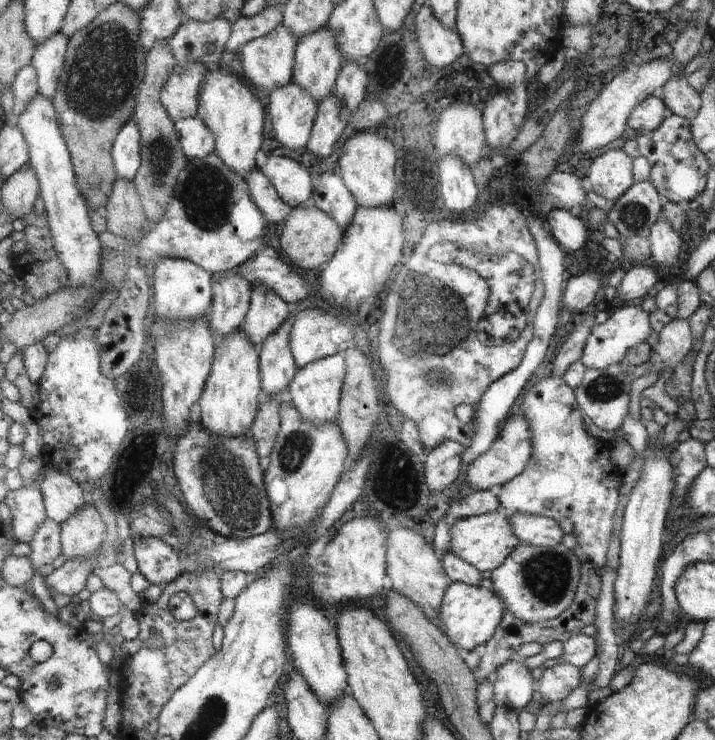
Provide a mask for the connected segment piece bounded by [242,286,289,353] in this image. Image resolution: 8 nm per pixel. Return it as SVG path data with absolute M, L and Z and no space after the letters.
M255 286L253 290L247 320L242 328L260 353L267 336L277 332L277 328L289 319L289 306L284 298L265 286Z

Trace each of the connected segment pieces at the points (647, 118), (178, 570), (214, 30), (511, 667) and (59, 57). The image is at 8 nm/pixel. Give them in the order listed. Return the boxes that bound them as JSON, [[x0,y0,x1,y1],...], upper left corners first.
[[627,95,672,132],[133,537,183,587],[168,17,232,64],[493,659,537,713],[32,32,69,101]]

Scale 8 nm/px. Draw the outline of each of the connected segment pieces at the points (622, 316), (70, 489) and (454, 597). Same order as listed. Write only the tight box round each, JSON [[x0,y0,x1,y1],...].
[[581,305,650,369],[41,467,86,524],[438,581,506,650]]

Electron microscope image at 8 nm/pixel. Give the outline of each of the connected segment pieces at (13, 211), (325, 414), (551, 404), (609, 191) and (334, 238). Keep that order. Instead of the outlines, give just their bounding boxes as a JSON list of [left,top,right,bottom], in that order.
[[1,168,40,220],[289,355,348,426],[493,374,624,574],[586,149,632,202],[276,205,344,270]]

